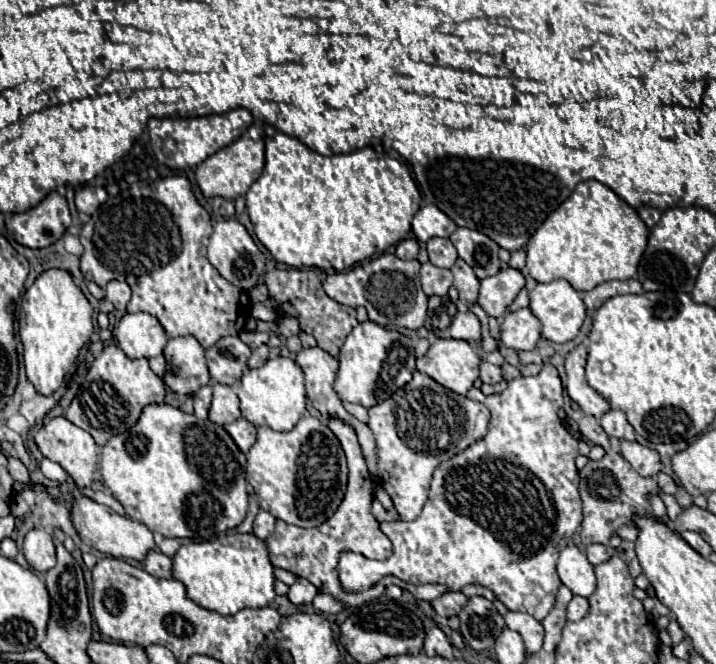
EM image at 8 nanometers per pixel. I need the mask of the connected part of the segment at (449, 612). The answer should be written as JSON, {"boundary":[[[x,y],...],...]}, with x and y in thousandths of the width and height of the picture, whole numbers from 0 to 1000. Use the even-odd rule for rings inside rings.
{"boundary":[[[620,893],[617,899],[603,905],[603,914],[612,926],[631,929],[631,926],[640,926],[651,914],[651,908],[654,908],[654,899],[645,893]]]}

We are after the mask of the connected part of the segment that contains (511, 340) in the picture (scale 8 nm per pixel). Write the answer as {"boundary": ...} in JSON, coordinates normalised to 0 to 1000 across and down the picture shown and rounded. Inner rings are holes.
{"boundary":[[[723,465],[707,471],[698,486],[698,514],[721,529],[740,529],[754,511],[754,483],[740,465]]]}

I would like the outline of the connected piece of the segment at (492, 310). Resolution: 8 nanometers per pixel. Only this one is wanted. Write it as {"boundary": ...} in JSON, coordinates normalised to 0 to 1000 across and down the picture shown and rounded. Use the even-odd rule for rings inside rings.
{"boundary":[[[701,402],[693,414],[676,417],[670,423],[668,459],[684,477],[701,477],[729,432],[732,432],[729,408],[718,402]]]}

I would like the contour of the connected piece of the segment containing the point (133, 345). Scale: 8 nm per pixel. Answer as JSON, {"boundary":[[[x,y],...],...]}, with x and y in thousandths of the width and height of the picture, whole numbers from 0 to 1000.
{"boundary":[[[176,471],[165,483],[162,514],[182,541],[209,541],[226,535],[235,508],[223,483],[209,471]]]}

